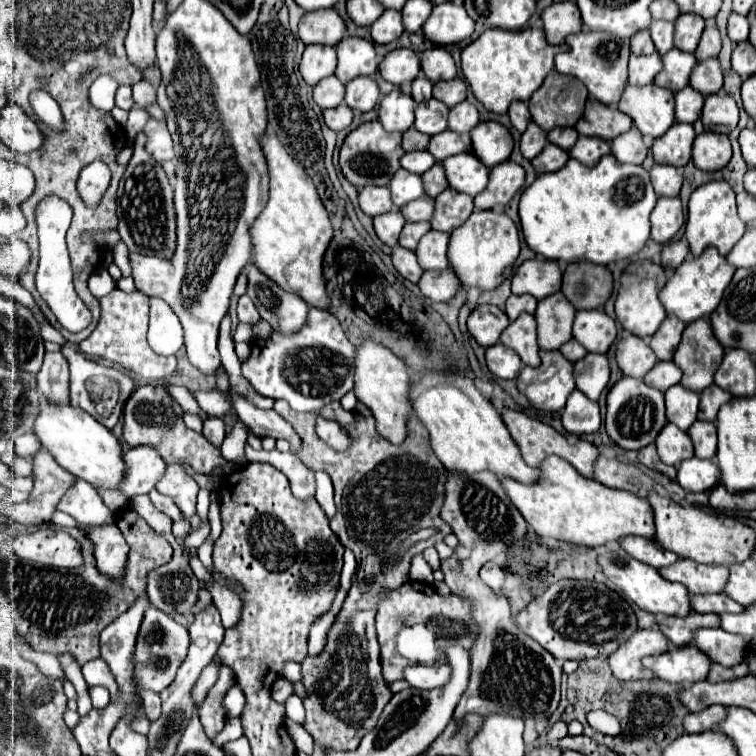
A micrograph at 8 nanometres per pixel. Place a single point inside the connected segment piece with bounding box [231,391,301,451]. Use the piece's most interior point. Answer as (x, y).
(264, 422)

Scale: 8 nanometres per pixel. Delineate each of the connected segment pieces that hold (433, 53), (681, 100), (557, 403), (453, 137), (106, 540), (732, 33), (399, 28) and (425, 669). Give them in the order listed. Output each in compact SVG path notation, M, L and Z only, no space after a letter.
M433 47L423 53L421 71L431 83L437 83L443 79L453 79L457 73L457 67L455 67L453 57L445 49Z
M687 87L675 93L675 117L681 123L695 123L701 117L705 97L695 89Z
M541 351L539 367L523 367L517 389L539 411L559 411L575 389L573 363L559 351Z
M447 129L447 131L431 137L427 151L429 151L437 161L443 161L443 159L449 157L449 155L457 155L457 153L467 151L467 143L465 143L465 137L461 137L459 133Z
M103 525L99 529L91 529L91 541L95 543L95 559L97 569L107 577L121 577L127 563L129 545L123 539L123 533L117 525Z
M731 13L731 15L729 15L729 23L727 23L727 35L729 35L729 39L735 41L735 43L745 41L745 39L749 37L747 17L737 15L737 13Z
M385 11L375 25L369 27L371 37L375 43L391 43L397 41L403 33L403 23L401 23L401 13L399 11Z
M411 665L405 669L405 679L415 689L437 689L451 679L449 665Z

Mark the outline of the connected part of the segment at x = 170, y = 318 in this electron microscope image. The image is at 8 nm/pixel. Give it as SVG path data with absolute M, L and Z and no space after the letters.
M157 297L151 299L147 341L159 355L177 355L183 345L183 327L179 323L179 317L163 299Z

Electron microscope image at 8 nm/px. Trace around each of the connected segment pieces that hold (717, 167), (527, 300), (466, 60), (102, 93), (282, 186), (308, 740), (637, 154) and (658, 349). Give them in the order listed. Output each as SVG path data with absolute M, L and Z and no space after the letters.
M701 133L695 137L693 163L701 171L721 171L731 159L731 143L721 133Z
M511 295L507 299L507 307L505 307L505 313L511 321L515 321L519 317L519 313L527 311L527 313L535 313L535 307L537 307L537 299L531 297L531 295Z
M487 29L461 51L461 71L475 99L487 111L507 113L511 101L529 101L533 91L539 89L547 73L553 69L553 55L559 51L567 51L567 45L549 45L543 29Z
M99 75L91 89L89 89L89 97L91 103L103 111L111 111L115 107L115 91L117 91L117 81L111 75Z
M267 131L261 139L263 143L263 151L265 151L265 159L269 165L269 177L271 177L271 191L269 191L269 203L263 209L263 213L257 217L255 225L251 227L251 237L253 237L253 259L257 263L257 267L267 273L267 277L271 277L281 289L289 291L289 293L297 293L307 305L311 307L321 307L325 311L329 311L331 307L331 299L327 295L325 289L325 275L323 275L323 257L325 251L333 239L333 227L329 221L329 215L323 207L323 201L311 181L311 177L303 171L303 167L283 149L283 145L279 143L279 139L275 137L275 133Z
M287 716L285 717L286 720L284 718L284 725L296 746L296 750L312 755L314 751L314 740L311 735L304 729L303 726L295 723Z
M633 127L627 133L615 137L611 141L611 153L615 159L619 159L621 163L633 163L633 165L641 165L645 155L647 155L647 147L643 143L641 133Z
M675 315L665 317L661 327L649 341L649 345L651 345L651 349L655 349L655 355L659 357L659 361L673 359L673 353L681 341L683 329L685 329L685 323L679 317L675 317Z

